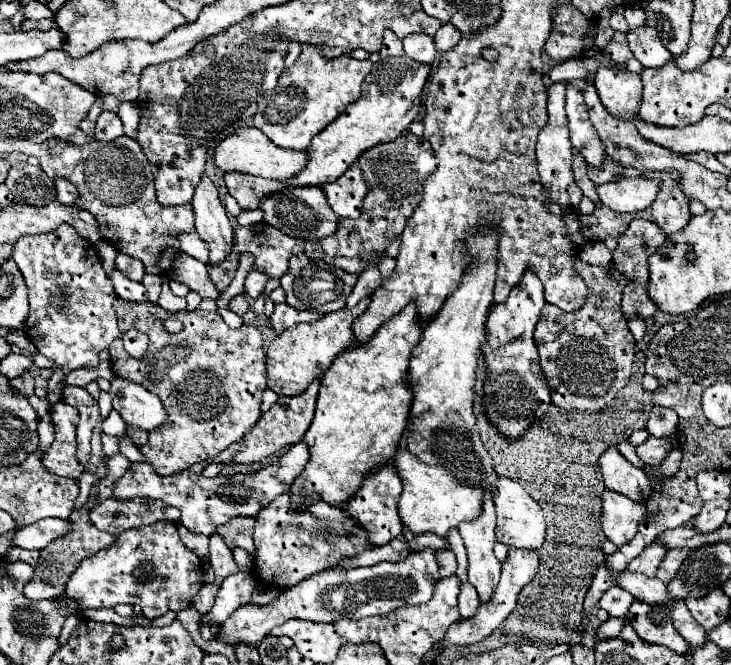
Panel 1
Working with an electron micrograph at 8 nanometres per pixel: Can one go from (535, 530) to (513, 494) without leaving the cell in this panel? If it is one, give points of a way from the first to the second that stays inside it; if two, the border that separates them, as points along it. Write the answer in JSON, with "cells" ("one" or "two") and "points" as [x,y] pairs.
{"cells":"one","points":[[524,513]]}

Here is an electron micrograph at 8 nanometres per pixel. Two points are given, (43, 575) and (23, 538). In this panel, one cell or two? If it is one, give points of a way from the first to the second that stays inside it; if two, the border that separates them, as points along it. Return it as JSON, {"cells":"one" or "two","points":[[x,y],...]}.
{"cells":"two","points":[[40,550],[52,541],[58,540],[58,537],[63,537],[66,533],[70,532],[72,526],[68,520]]}

